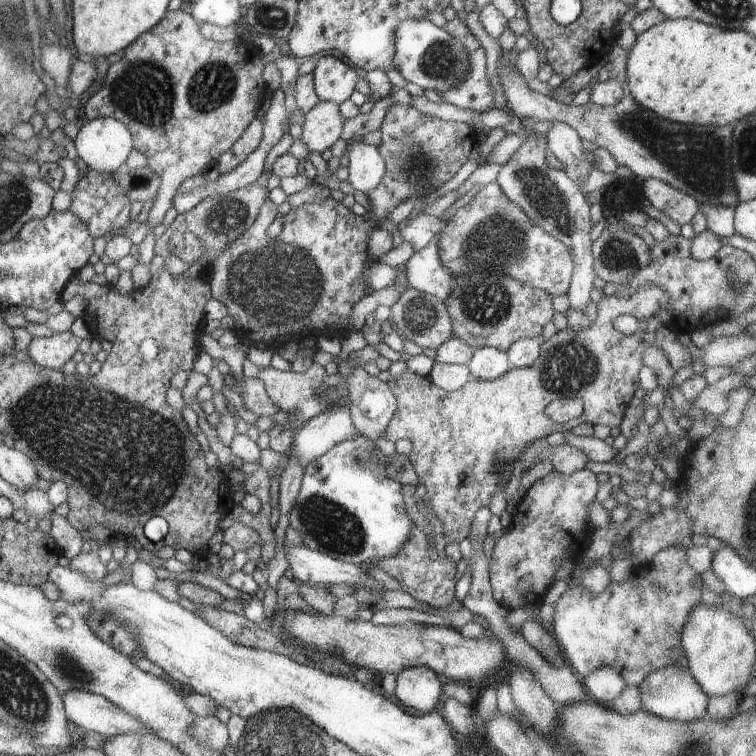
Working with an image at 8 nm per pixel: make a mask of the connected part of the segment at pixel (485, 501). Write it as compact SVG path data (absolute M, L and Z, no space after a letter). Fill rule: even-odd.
M618 295L615 296L605 296L598 302L598 316L594 320L587 321L586 326L584 326L578 332L573 332L570 328L564 328L564 330L558 331L550 340L543 341L541 340L541 354L536 358L533 366L525 368L512 368L506 375L499 377L494 381L488 380L470 380L464 387L457 389L456 391L446 391L446 388L439 388L432 380L430 376L417 376L414 375L414 372L409 372L408 370L403 373L401 376L393 377L390 382L387 383L387 386L390 388L392 394L397 399L397 410L394 414L393 420L388 426L384 438L387 440L396 443L399 439L408 439L412 442L412 452L410 452L409 460L418 476L419 482L426 487L426 495L423 497L423 501L426 506L430 507L430 510L434 513L434 516L441 520L444 524L444 534L446 536L446 544L451 542L461 543L464 538L469 537L471 532L471 525L473 519L476 517L478 511L484 507L488 508L490 503L491 496L498 490L500 484L508 483L511 480L511 475L513 473L513 463L520 456L521 452L528 447L528 444L532 443L534 440L542 439L552 435L553 433L566 433L572 432L574 427L579 424L589 422L592 426L596 425L606 425L613 428L615 426L625 427L625 420L628 419L626 415L626 408L628 404L632 402L634 398L634 392L638 390L638 372L642 368L642 352L645 352L647 347L656 345L660 346L661 350L670 358L670 364L677 372L679 369L682 369L686 366L693 366L693 356L689 352L686 346L683 346L678 340L676 335L676 328L666 327L665 325L659 325L658 327L651 329L644 329L641 327L631 336L626 336L616 330L613 326L613 322L620 316L620 308L622 306L628 306L628 300L620 300ZM580 398L583 401L584 407L582 415L579 418L570 420L563 424L556 423L552 421L546 414L545 409L548 404L551 404L556 399L572 399Z

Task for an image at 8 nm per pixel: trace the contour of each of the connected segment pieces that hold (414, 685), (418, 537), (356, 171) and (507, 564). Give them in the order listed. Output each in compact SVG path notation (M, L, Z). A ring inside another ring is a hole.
M411 667L397 674L394 698L404 710L432 713L437 710L440 696L443 696L442 682L432 669Z
M420 526L412 528L412 536L406 542L404 550L384 559L374 559L371 563L396 579L402 590L414 597L416 601L432 607L446 608L454 600L458 563L447 556L440 556Z
M353 137L348 141L353 142L348 156L350 176L347 181L354 187L358 196L364 197L382 181L385 161L377 148L362 142L361 137Z
M582 469L571 476L553 470L527 490L527 494L521 498L511 514L508 532L495 543L492 550L489 578L493 598L497 603L508 610L537 604L555 584L558 566L565 560L580 558L581 554L585 555L591 540L587 535L591 526L590 508L596 499L598 488L597 476L587 469Z

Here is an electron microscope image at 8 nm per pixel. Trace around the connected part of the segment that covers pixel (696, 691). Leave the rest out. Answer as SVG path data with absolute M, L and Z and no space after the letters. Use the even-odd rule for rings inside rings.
M671 665L652 672L639 686L641 705L655 716L672 721L694 721L708 716L710 698L702 691L688 668Z

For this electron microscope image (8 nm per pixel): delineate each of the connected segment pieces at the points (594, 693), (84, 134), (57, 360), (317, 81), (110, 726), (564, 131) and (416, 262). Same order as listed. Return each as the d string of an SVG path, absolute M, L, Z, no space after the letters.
M603 667L583 680L590 700L606 704L613 702L628 686L624 678L612 668Z
M111 117L84 124L73 139L78 156L91 170L114 173L132 152L133 134L127 125Z
M65 331L54 333L50 338L33 338L26 352L28 352L34 362L43 368L61 371L62 366L71 360L75 352L78 351L79 343L80 339L78 337L74 336L70 331Z
M331 55L320 58L311 74L319 100L338 105L352 96L358 82L358 74L342 60Z
M71 689L61 694L68 722L82 732L94 731L104 737L127 733L152 733L135 717L111 704L105 697L89 691Z
M559 121L553 123L545 134L548 149L562 163L567 176L577 182L592 170L585 158L582 140L578 132L568 124Z
M440 230L430 243L415 252L410 260L406 262L406 278L408 286L419 292L436 296L440 301L445 302L453 292L455 281L441 260L439 241L441 240Z

